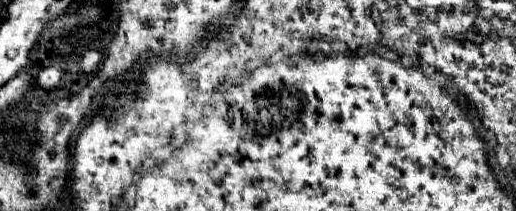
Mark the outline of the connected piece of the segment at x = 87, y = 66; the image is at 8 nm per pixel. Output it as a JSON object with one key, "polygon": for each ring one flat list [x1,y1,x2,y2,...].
{"polygon":[[85,50,79,54,79,66,83,72,95,72,99,68,101,54,97,50]]}

